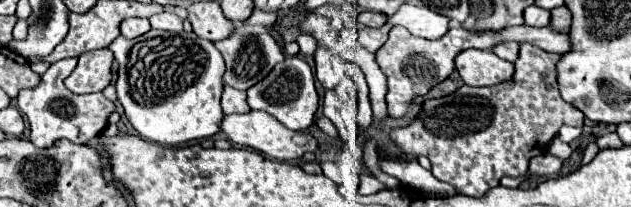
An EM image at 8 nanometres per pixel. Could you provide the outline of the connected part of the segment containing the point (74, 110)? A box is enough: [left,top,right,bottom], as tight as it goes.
[17,57,115,147]

